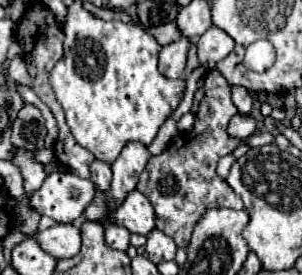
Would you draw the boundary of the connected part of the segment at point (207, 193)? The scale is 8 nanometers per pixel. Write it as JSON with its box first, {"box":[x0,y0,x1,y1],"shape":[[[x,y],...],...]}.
{"box":[138,68,242,248],"shape":[[[214,68],[214,70],[208,70],[206,72],[206,78],[204,78],[204,98],[198,106],[198,112],[196,112],[196,120],[194,124],[202,124],[202,132],[196,132],[196,128],[192,128],[192,132],[188,134],[180,134],[178,138],[174,138],[174,142],[158,156],[152,156],[144,168],[144,172],[140,174],[140,182],[138,182],[138,190],[142,194],[146,194],[150,198],[150,202],[154,204],[154,212],[156,212],[156,228],[162,230],[164,234],[168,234],[180,248],[186,248],[188,242],[190,242],[190,236],[192,236],[192,230],[196,226],[196,222],[202,218],[204,210],[208,208],[234,208],[234,210],[240,210],[242,208],[242,198],[224,182],[218,178],[216,174],[216,162],[220,156],[224,154],[230,154],[238,144],[240,140],[238,138],[232,138],[228,136],[226,132],[226,126],[230,122],[230,118],[236,114],[236,106],[230,98],[230,84],[226,82],[226,78]]]}

